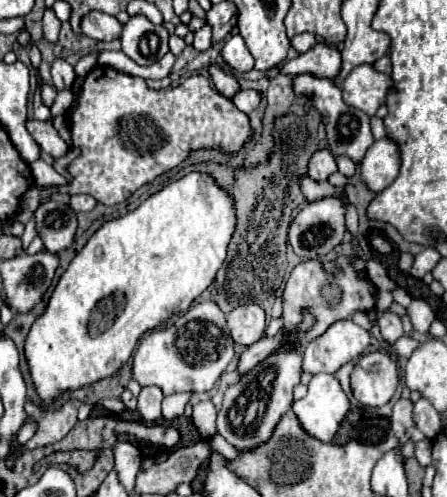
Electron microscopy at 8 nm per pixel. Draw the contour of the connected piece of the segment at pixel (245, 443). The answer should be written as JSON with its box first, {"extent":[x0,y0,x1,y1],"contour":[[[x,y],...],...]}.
{"extent":[218,309,316,453],"contour":[[[304,309],[302,321],[296,325],[294,333],[284,333],[282,347],[272,351],[260,365],[240,377],[240,381],[226,391],[222,409],[218,411],[218,433],[238,451],[252,453],[260,445],[264,445],[272,437],[282,415],[292,407],[292,391],[300,383],[304,357],[304,347],[298,339],[294,339],[294,335],[312,329],[314,323],[316,317],[310,313],[310,309]]]}

